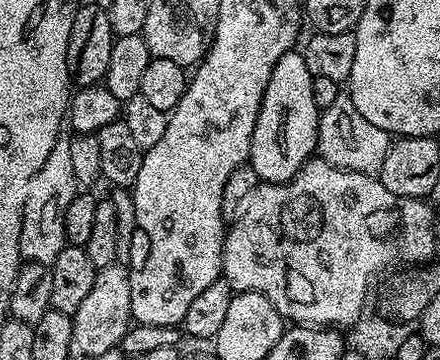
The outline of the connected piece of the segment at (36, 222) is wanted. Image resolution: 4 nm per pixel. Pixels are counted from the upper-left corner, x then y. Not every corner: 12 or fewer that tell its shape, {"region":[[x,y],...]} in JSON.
{"region":[[69,139],[35,173],[19,233],[22,260],[51,265],[79,194]]}

